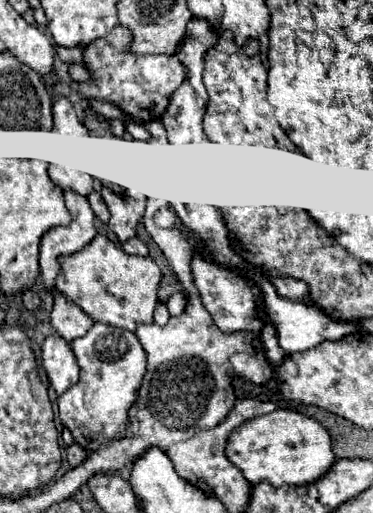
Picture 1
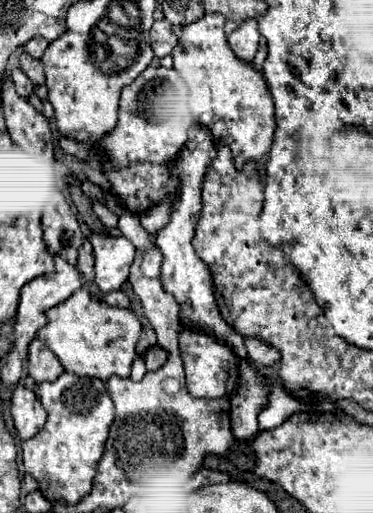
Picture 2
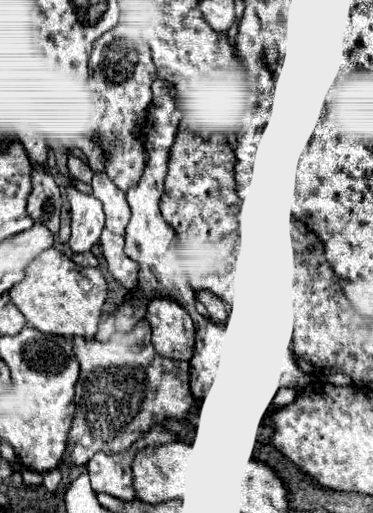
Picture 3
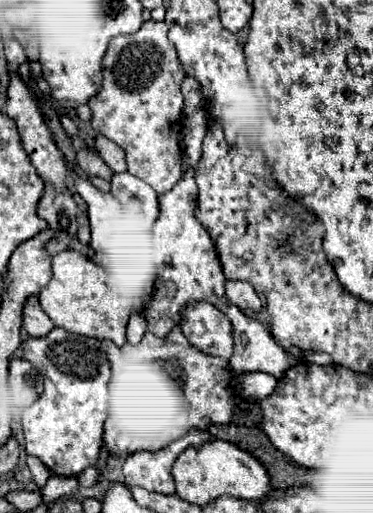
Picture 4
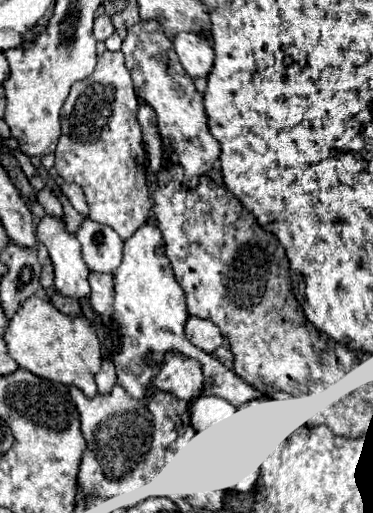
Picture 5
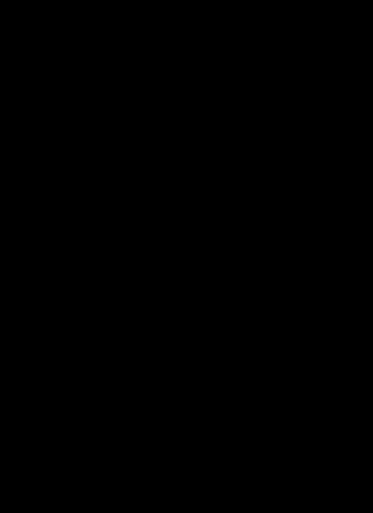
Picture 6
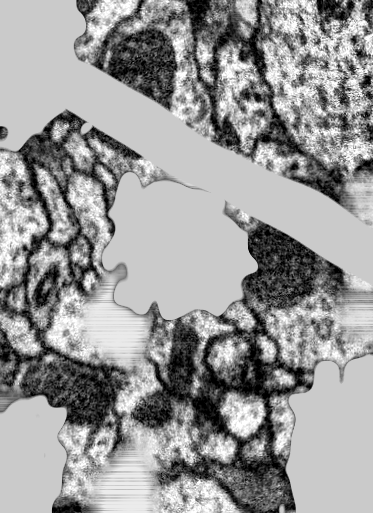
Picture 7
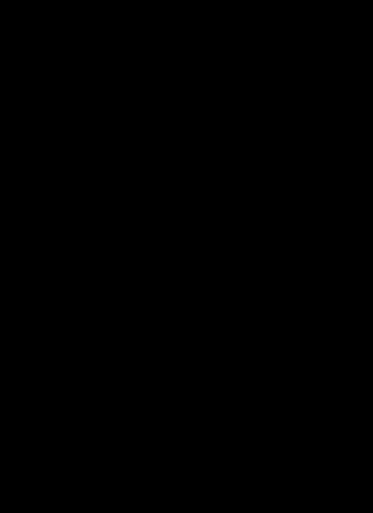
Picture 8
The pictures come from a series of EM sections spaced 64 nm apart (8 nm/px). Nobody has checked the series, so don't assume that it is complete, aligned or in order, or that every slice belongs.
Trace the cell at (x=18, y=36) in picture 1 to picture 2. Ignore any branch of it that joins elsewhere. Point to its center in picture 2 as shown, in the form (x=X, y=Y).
(x=28, y=129)

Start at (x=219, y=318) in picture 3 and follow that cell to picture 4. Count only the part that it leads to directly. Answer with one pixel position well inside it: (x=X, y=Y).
(x=240, y=292)

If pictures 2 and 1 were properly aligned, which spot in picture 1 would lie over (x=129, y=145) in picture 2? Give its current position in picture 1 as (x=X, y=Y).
(x=130, y=47)

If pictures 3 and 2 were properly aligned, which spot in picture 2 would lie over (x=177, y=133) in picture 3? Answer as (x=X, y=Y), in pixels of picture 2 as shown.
(x=214, y=174)

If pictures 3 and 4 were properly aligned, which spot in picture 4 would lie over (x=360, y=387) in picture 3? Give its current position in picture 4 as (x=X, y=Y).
(x=344, y=367)

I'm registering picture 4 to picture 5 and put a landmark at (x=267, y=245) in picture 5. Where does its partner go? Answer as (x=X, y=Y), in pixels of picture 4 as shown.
(x=308, y=215)

